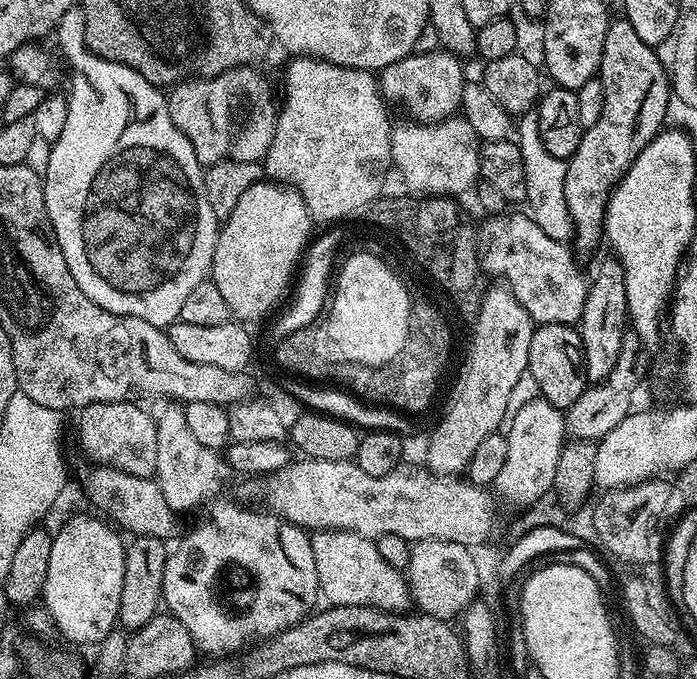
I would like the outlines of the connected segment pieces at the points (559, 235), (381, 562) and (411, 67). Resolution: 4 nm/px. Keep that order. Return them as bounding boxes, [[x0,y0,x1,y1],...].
[[515,109,575,241],[311,529,411,611],[378,50,466,125]]

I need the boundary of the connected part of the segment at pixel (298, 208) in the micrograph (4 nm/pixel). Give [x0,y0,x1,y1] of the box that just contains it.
[210,182,314,321]

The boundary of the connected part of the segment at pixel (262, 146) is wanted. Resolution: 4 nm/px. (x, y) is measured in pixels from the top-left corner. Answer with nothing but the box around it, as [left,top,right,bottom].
[167,66,278,165]

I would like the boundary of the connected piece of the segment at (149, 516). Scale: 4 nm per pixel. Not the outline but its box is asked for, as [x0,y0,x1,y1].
[84,466,177,542]

